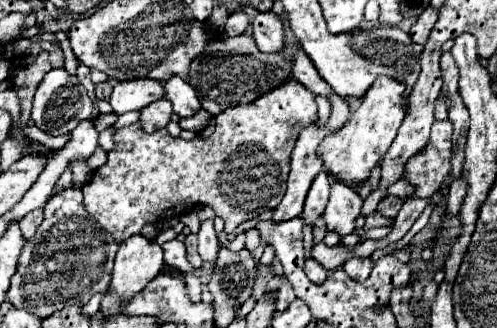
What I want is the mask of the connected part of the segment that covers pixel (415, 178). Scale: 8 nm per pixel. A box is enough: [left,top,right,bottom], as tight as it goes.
[405,121,451,197]

